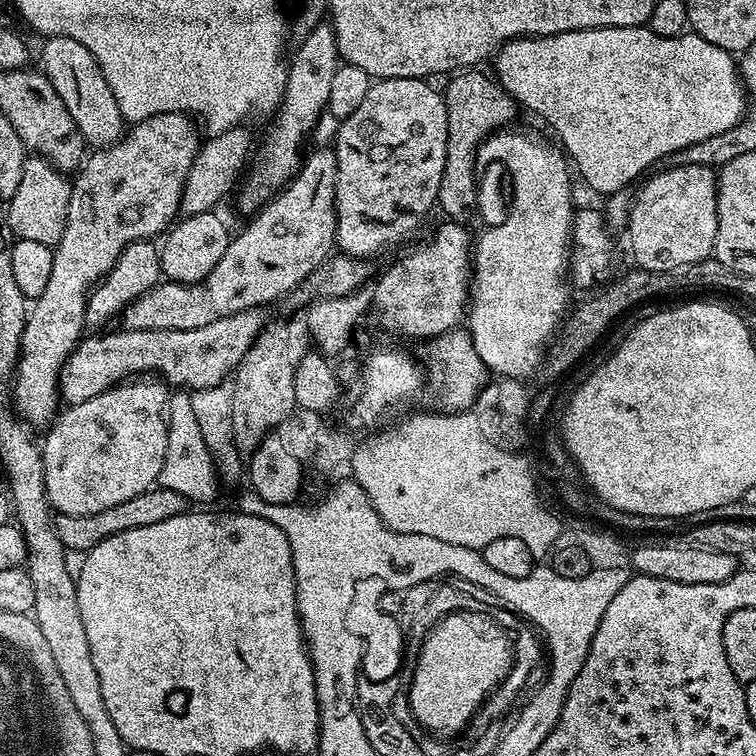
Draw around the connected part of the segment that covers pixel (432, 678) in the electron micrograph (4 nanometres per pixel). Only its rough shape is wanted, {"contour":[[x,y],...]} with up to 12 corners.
{"contour":[[482,616],[446,620],[420,649],[412,700],[456,728],[508,664]]}

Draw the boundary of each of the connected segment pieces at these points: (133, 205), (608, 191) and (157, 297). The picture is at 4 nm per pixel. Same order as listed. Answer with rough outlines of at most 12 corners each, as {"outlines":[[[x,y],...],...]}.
{"outlines":[[[183,112],[131,125],[75,173],[11,385],[51,425],[88,296],[167,233],[200,153]],[[522,36],[495,79],[604,198],[746,111],[737,57]],[[331,147],[233,235],[197,284],[161,282],[127,330],[263,309],[336,248]]]}

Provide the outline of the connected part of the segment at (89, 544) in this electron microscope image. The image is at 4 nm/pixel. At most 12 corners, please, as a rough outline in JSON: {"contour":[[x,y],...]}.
{"contour":[[153,486],[98,514],[59,514],[69,553],[189,511],[175,490]]}

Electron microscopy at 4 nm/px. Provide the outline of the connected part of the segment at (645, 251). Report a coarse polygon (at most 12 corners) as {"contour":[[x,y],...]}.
{"contour":[[653,171],[626,233],[635,267],[676,272],[716,247],[717,173]]}

